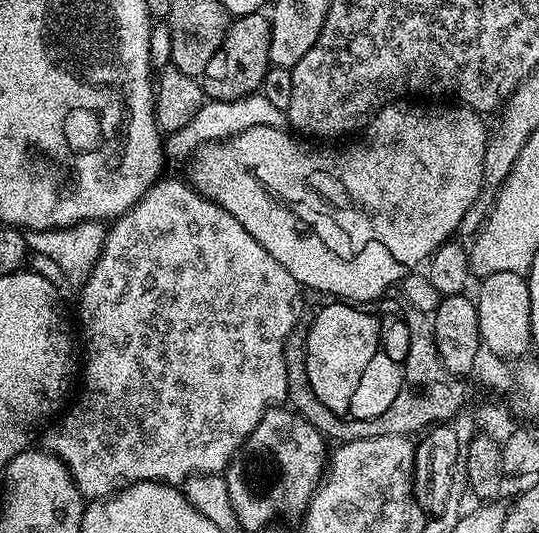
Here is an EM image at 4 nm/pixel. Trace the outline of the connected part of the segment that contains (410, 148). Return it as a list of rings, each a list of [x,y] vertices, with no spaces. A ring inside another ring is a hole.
[[[401,100],[381,108],[374,119],[376,130],[369,129],[363,135],[364,142],[352,142],[345,150],[323,150],[320,147],[323,145],[320,144],[312,147],[311,141],[301,140],[295,133],[279,126],[246,128],[246,132],[235,134],[233,138],[201,146],[191,155],[192,167],[186,175],[187,181],[202,197],[216,202],[226,212],[230,212],[230,216],[234,216],[238,224],[242,224],[242,228],[246,228],[246,232],[250,232],[250,236],[254,236],[254,240],[258,240],[258,244],[262,244],[262,248],[266,248],[266,252],[270,252],[270,256],[274,256],[274,260],[278,260],[278,264],[282,264],[282,268],[286,268],[286,272],[290,272],[290,276],[294,276],[294,280],[301,287],[309,286],[312,290],[333,294],[331,297],[336,300],[347,300],[352,304],[368,304],[364,302],[372,302],[375,298],[382,297],[392,285],[395,287],[401,279],[413,273],[419,267],[416,265],[420,261],[421,265],[441,244],[449,241],[459,231],[462,216],[470,212],[470,208],[485,189],[484,157],[490,137],[489,127],[488,130],[484,127],[485,119],[468,106],[459,104],[444,104],[448,106],[431,110],[428,106],[411,106],[410,103],[411,101]]]

